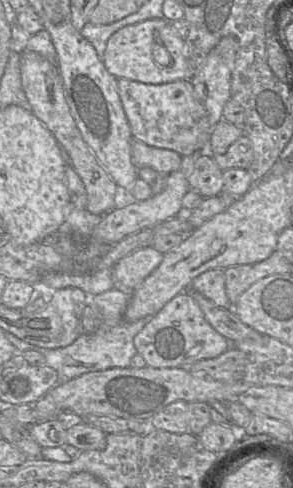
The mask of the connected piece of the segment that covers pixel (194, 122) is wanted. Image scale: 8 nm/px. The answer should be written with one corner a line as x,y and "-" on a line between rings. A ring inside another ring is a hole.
118,78
118,93
129,122
133,139
149,146
169,149
187,156
208,149
211,123
206,110
195,95
190,80
164,84
147,84

